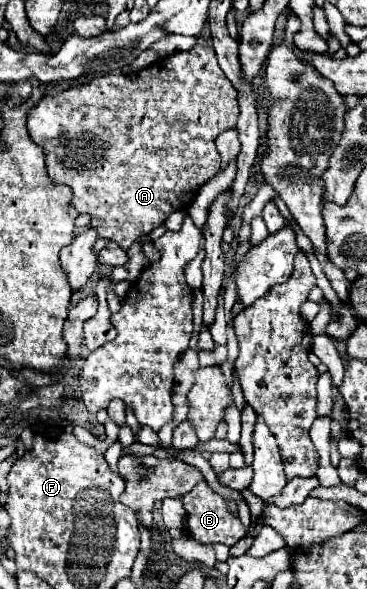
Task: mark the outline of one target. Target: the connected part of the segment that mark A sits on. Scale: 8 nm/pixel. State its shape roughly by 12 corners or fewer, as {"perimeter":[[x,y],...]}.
{"perimeter":[[213,47],[27,115],[49,177],[129,249],[219,171]]}

